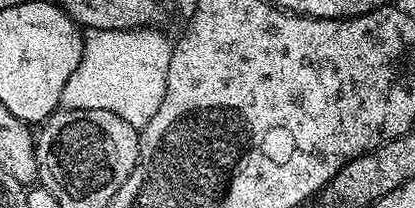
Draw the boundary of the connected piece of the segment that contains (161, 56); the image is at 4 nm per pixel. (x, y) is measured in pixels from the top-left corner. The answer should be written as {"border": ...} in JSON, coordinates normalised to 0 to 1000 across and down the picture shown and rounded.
{"border":[[[330,139],[323,149],[222,149],[205,183],[202,250],[188,332],[159,389],[149,428],[145,514],[161,524],[255,524],[294,582],[313,582],[333,620],[345,620],[381,543],[390,466],[400,466],[400,351],[410,332],[410,274],[419,221],[417,192],[402,188],[386,139]]]}

